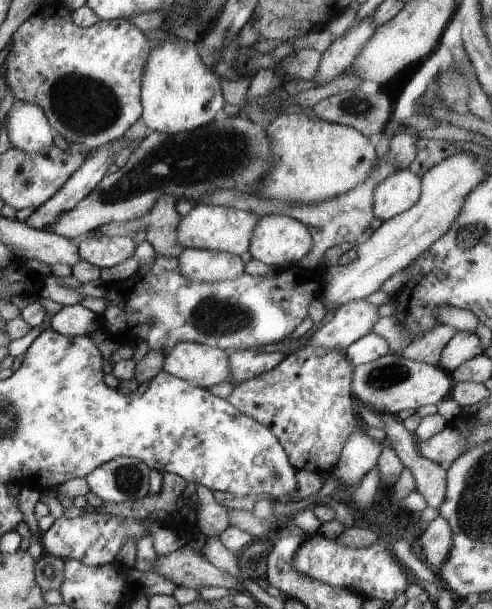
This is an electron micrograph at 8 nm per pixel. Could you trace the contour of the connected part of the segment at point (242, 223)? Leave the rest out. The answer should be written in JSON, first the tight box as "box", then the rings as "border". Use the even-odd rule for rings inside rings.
{"box":[175,204,263,257],"border":[[[193,204],[191,210],[185,216],[181,216],[177,224],[175,240],[184,249],[215,250],[215,252],[227,252],[240,257],[248,251],[249,236],[251,236],[251,230],[257,228],[259,218],[263,216],[233,207]]]}

